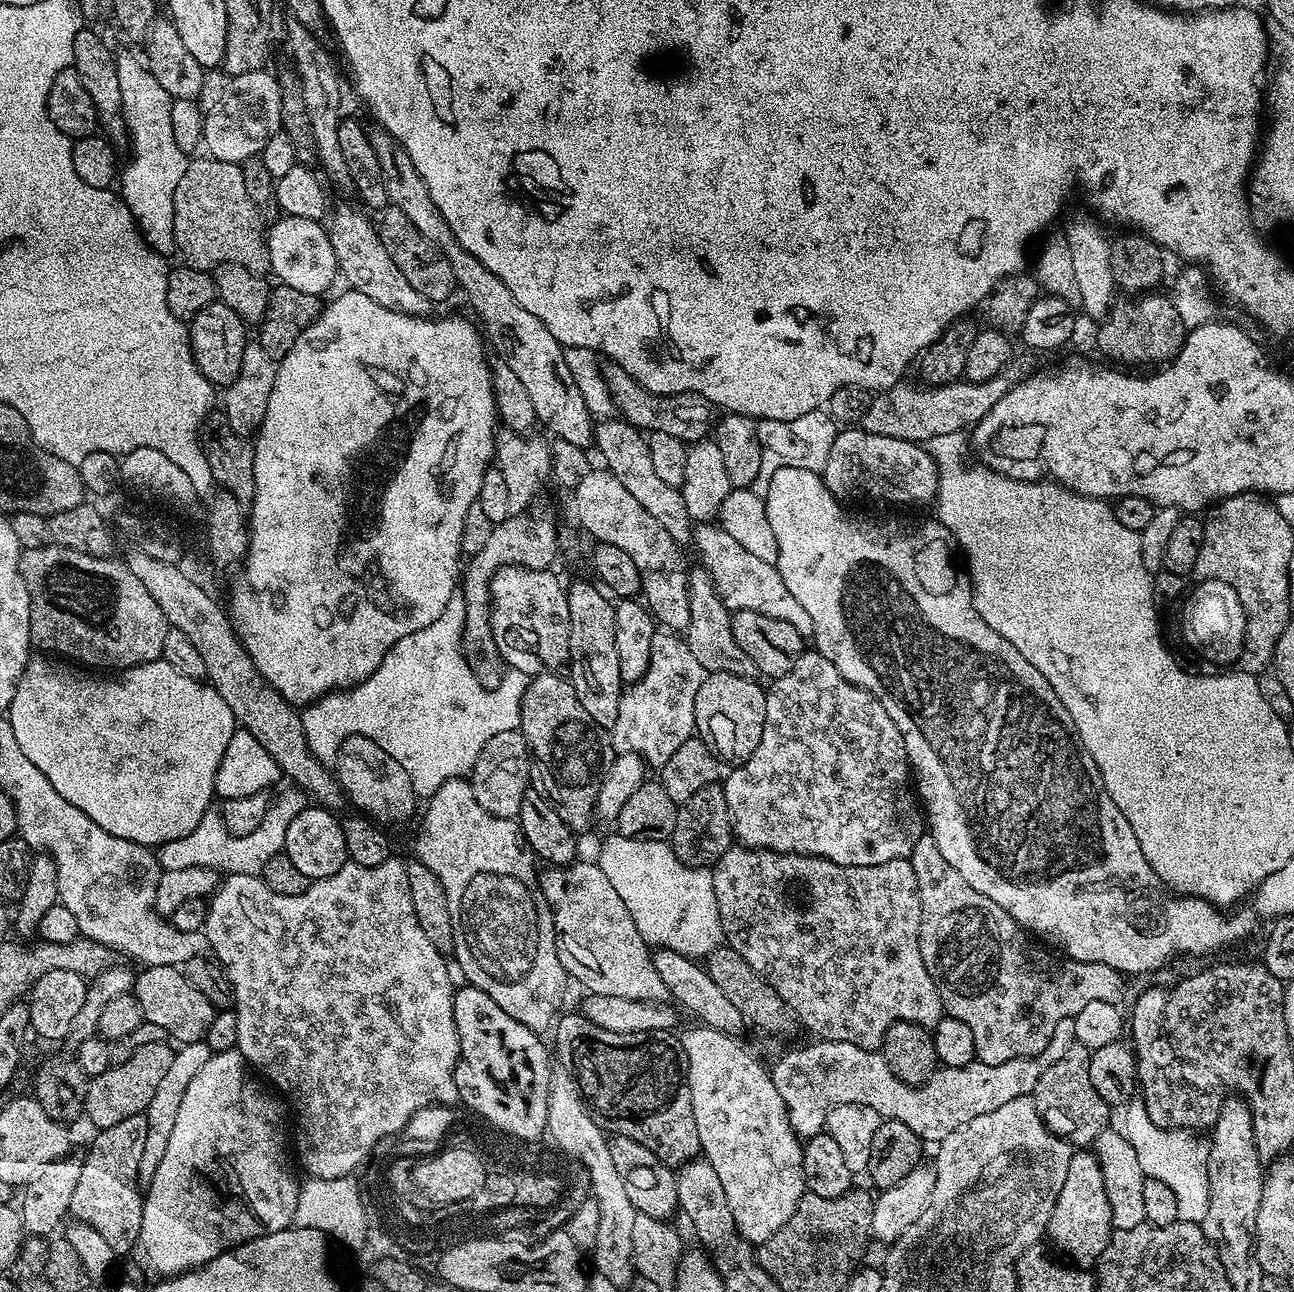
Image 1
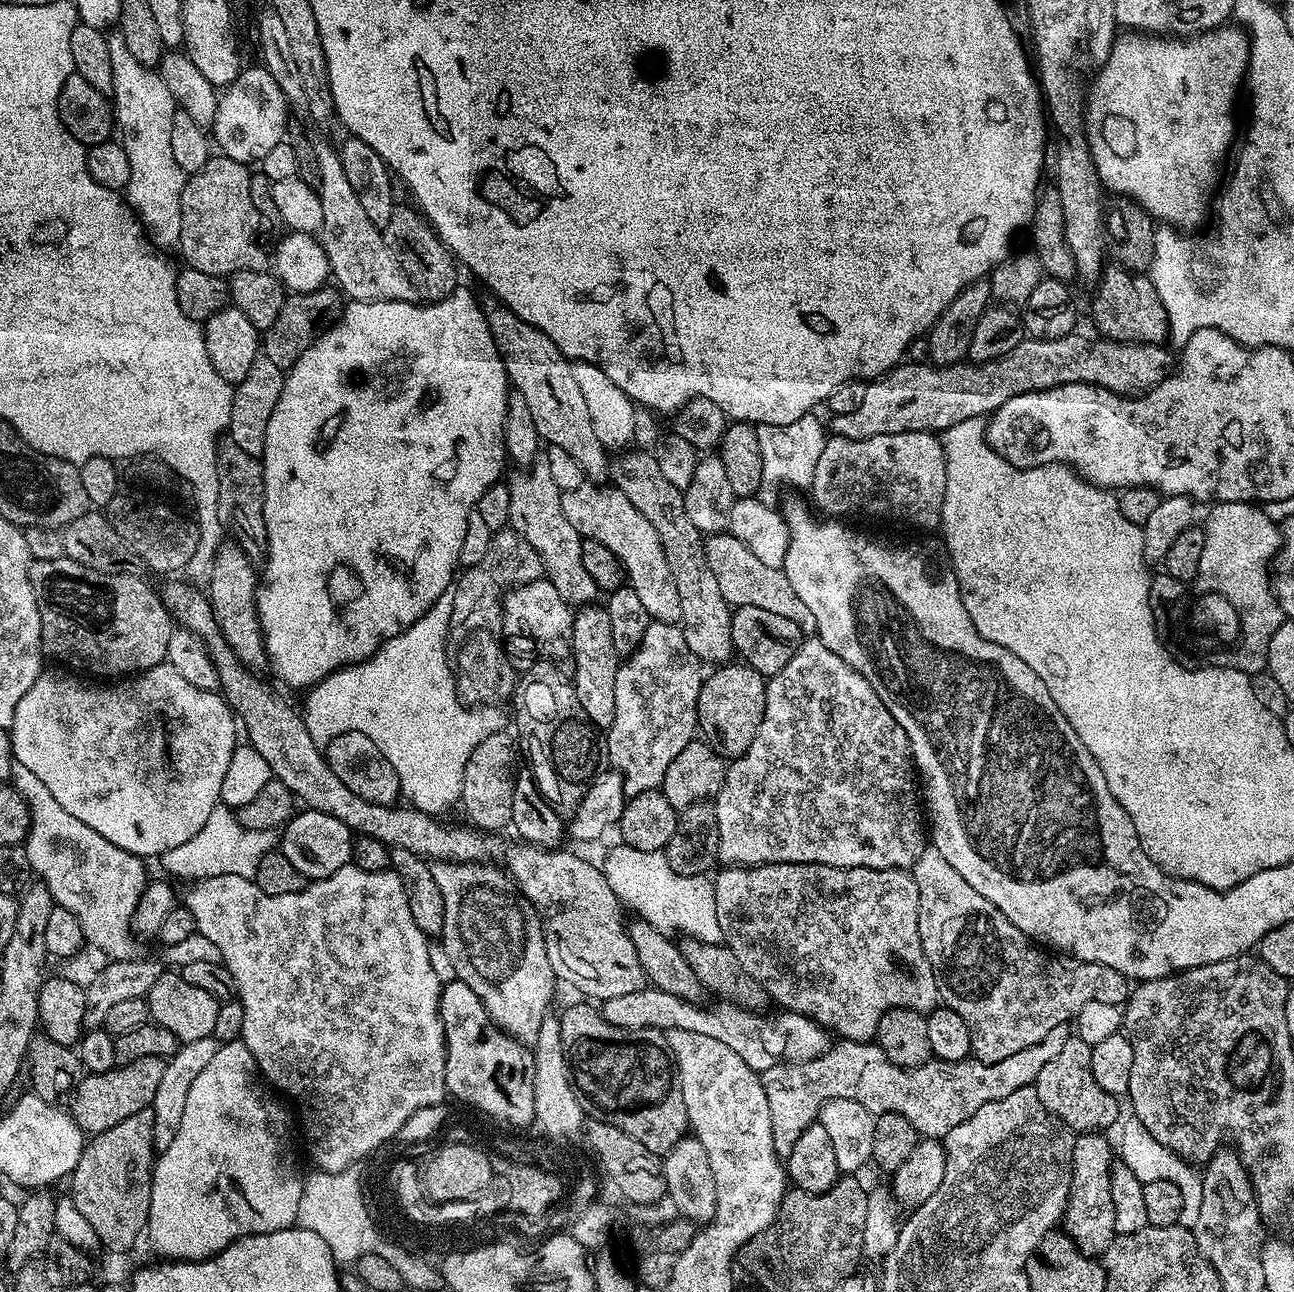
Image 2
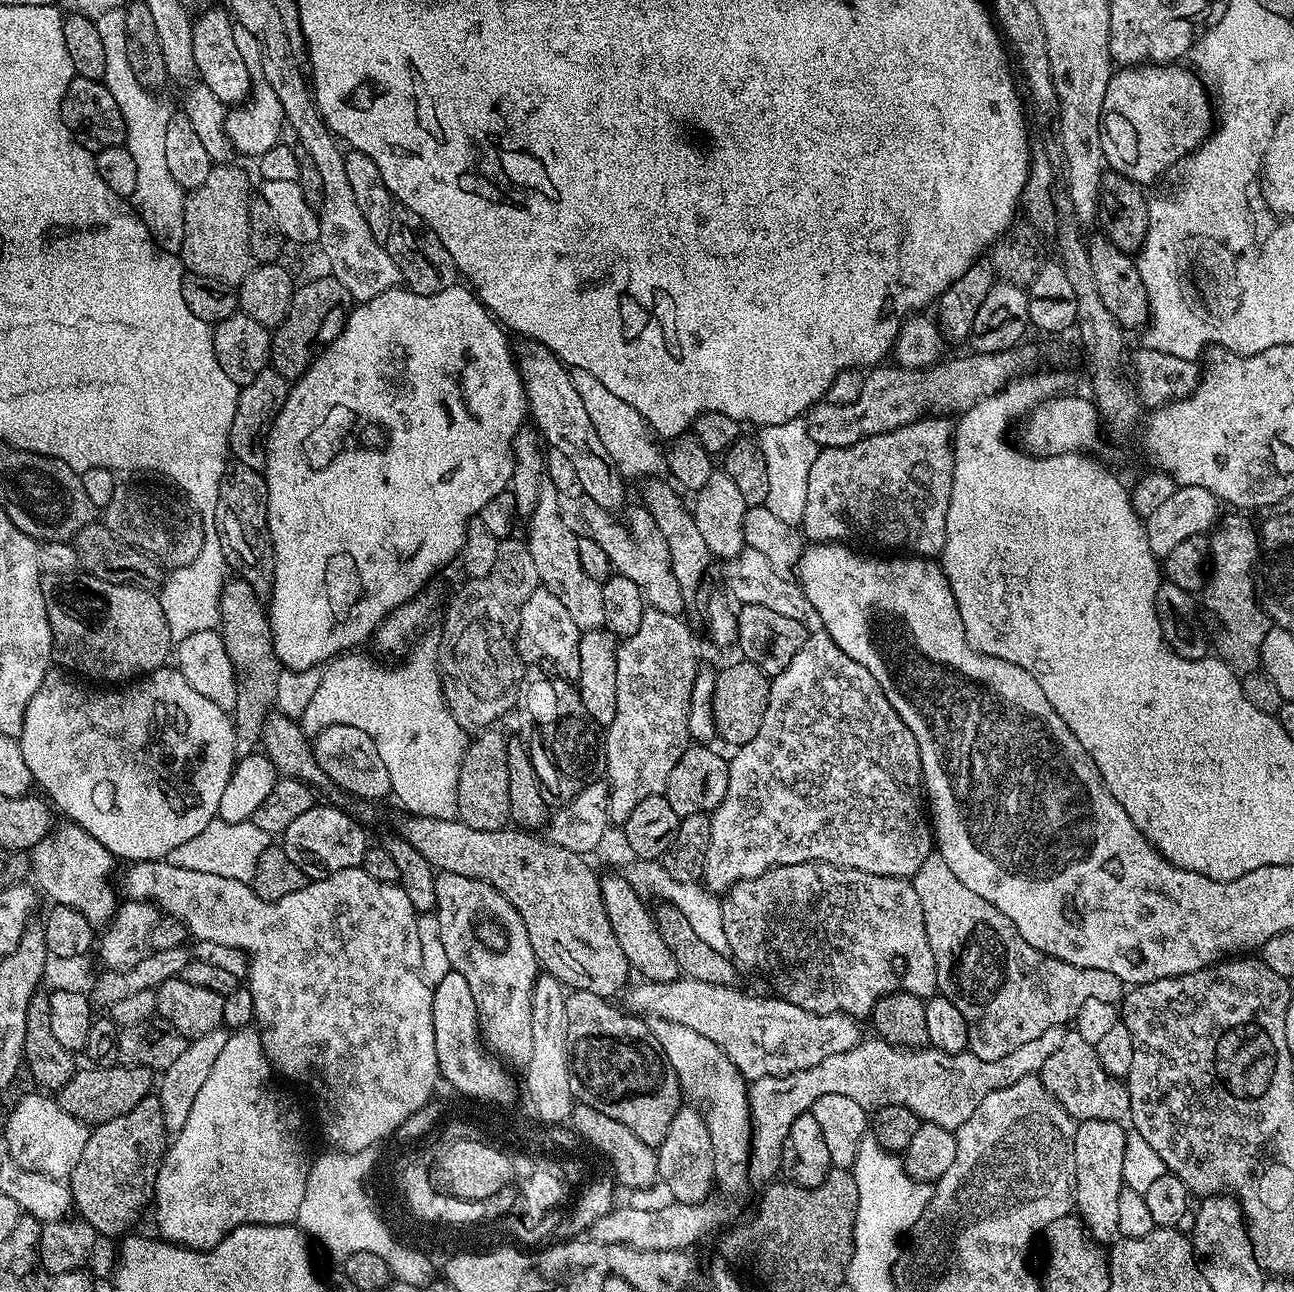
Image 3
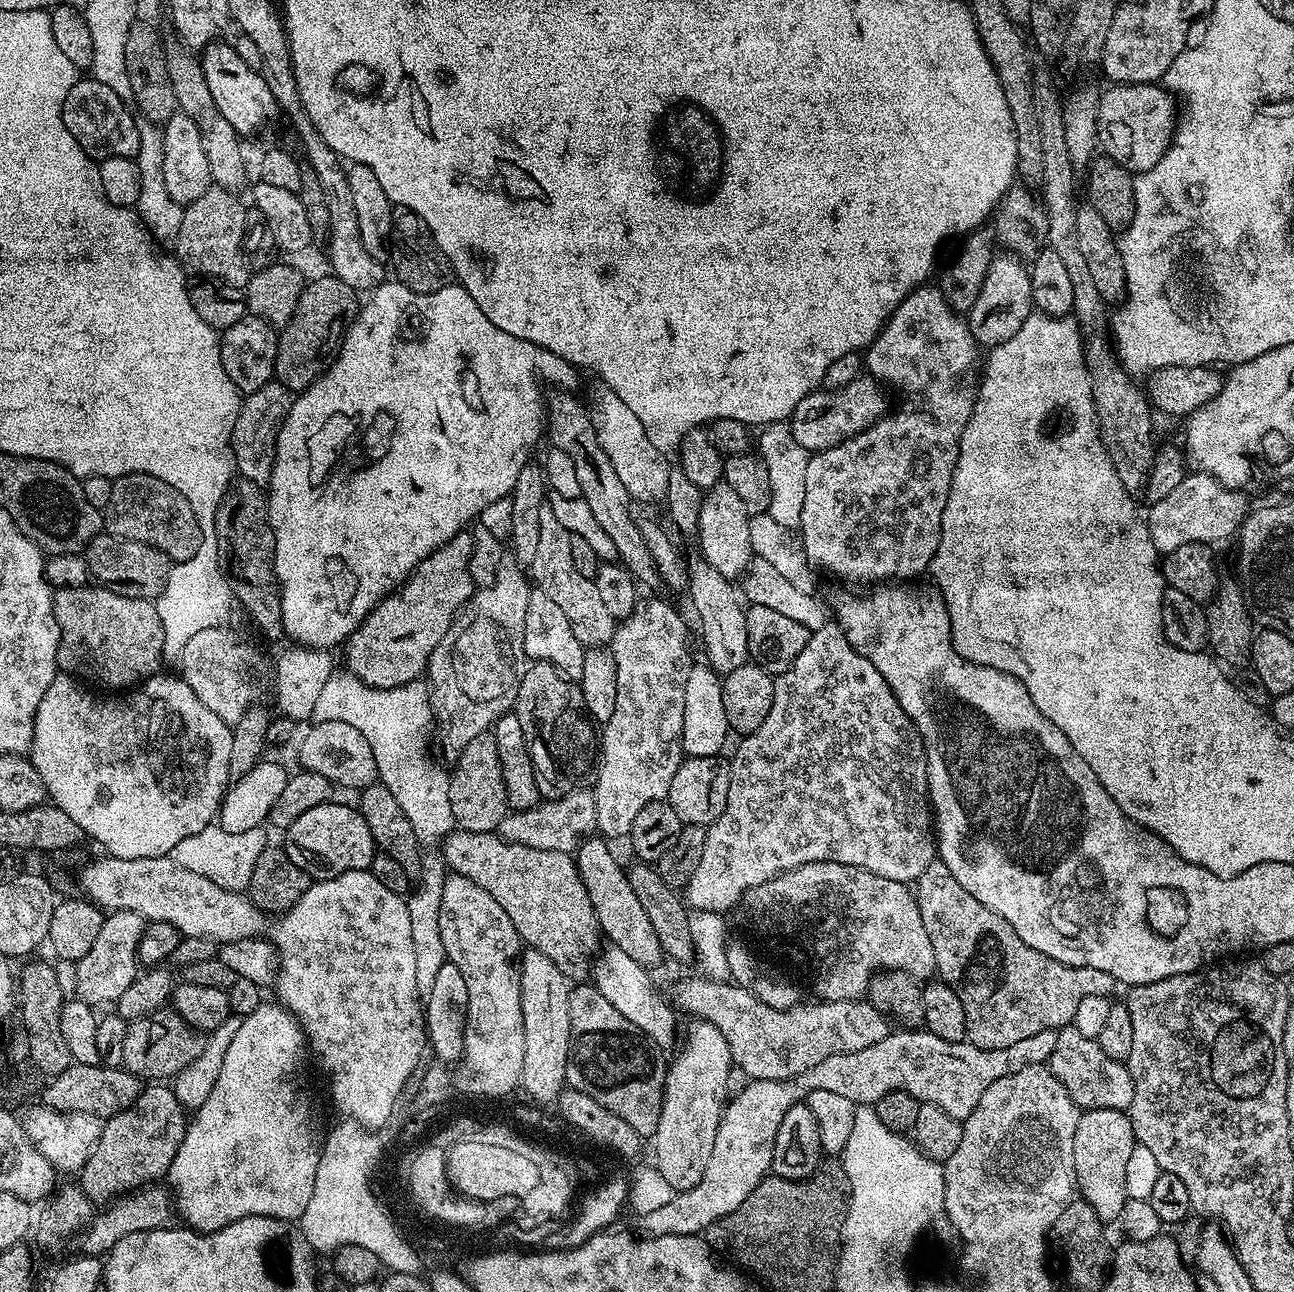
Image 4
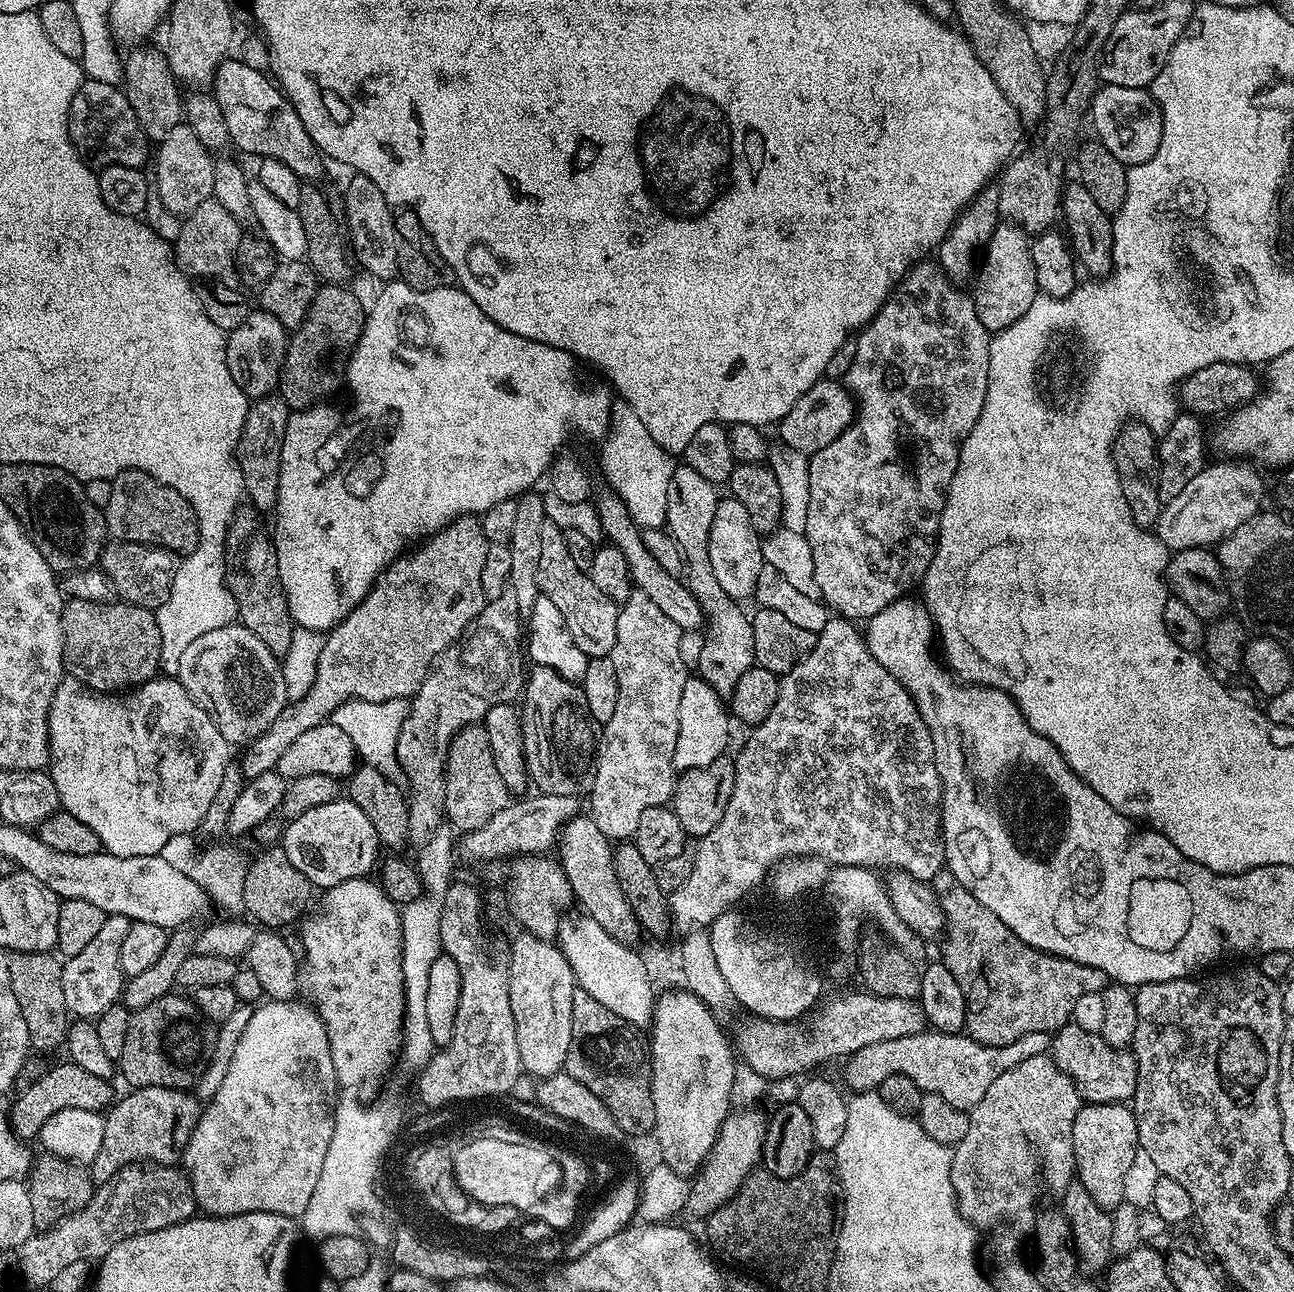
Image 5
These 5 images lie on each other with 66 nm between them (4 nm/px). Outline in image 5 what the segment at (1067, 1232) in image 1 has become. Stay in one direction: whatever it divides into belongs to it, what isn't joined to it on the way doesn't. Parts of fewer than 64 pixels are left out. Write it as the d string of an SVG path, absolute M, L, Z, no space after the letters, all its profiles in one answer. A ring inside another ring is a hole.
M1085 1103L1074 1118L1075 1175L1078 1183L1086 1186L1090 1198L1098 1206L1116 1210L1125 1203L1124 1175L1134 1162L1134 1154L1140 1147L1136 1114L1127 1103L1090 1104Z

